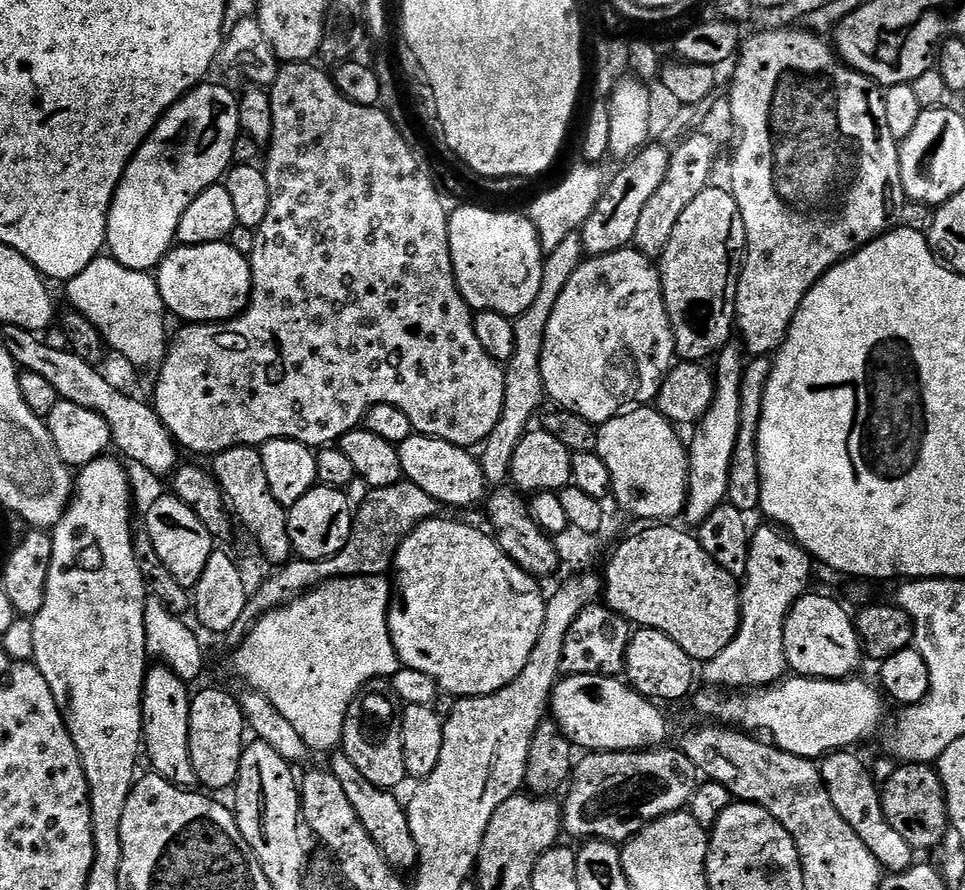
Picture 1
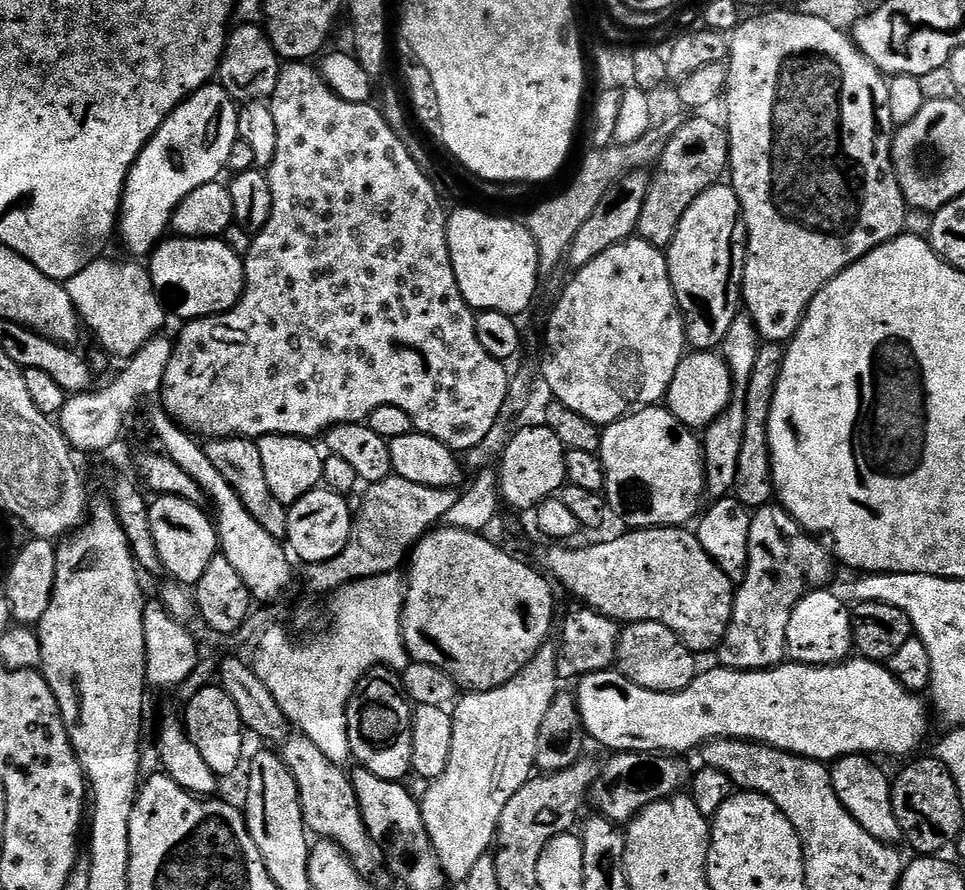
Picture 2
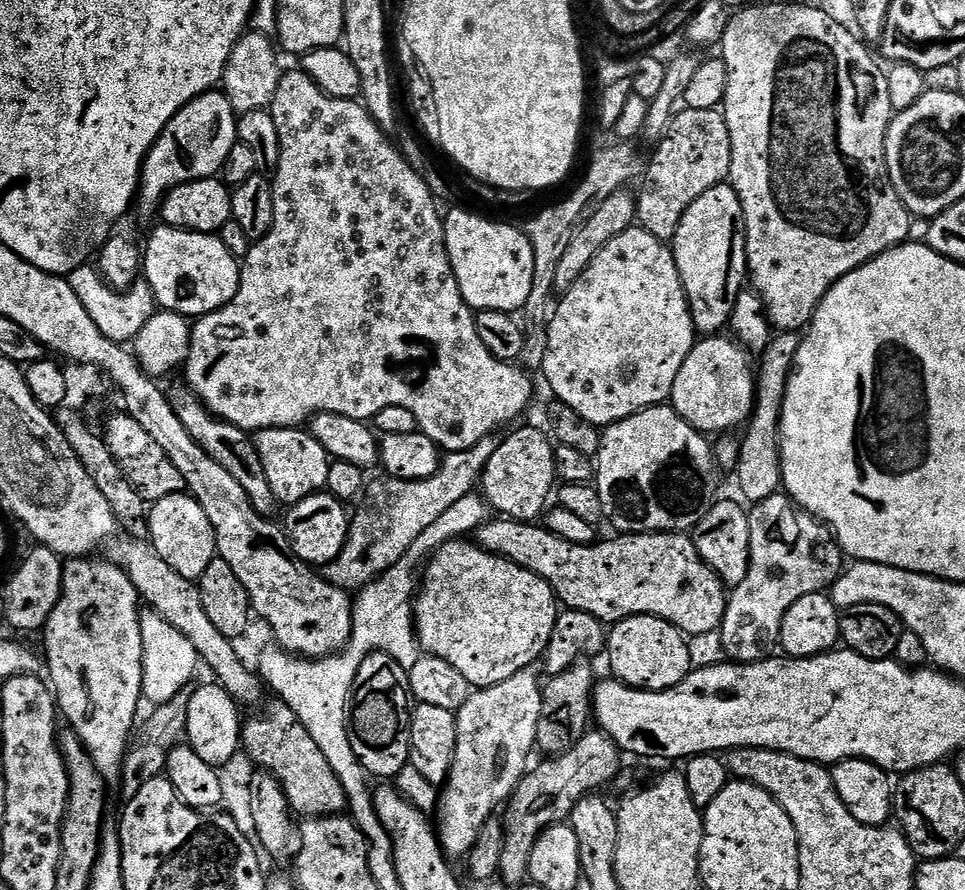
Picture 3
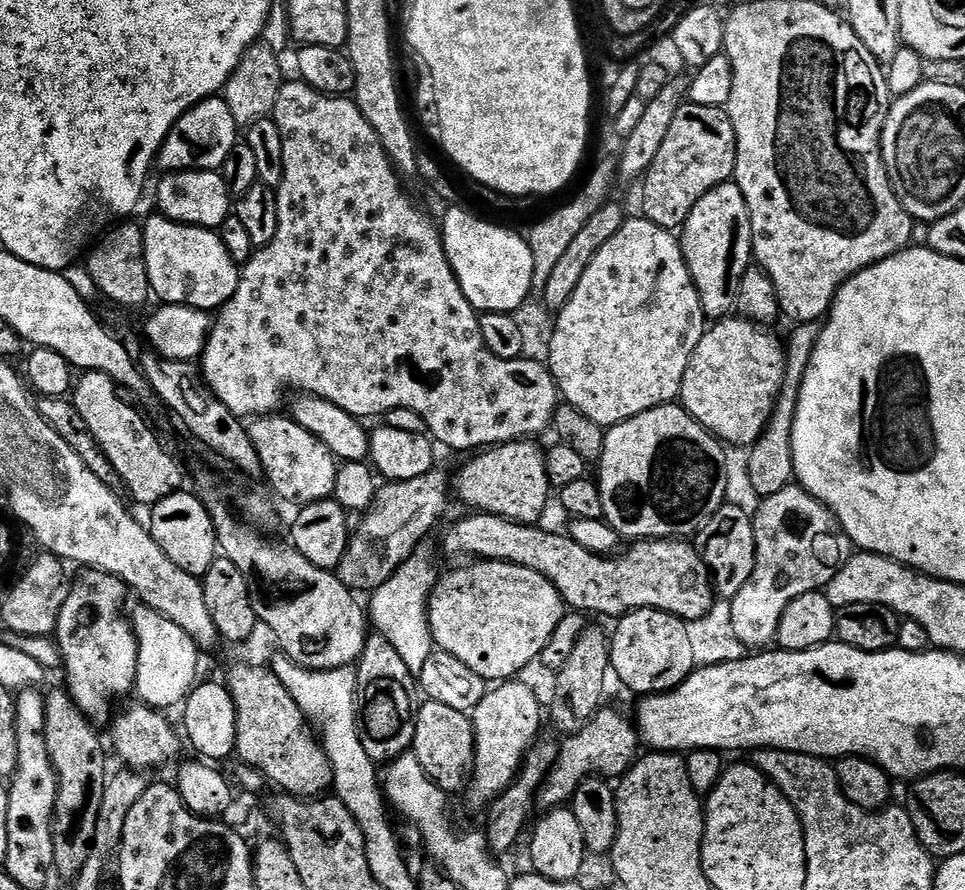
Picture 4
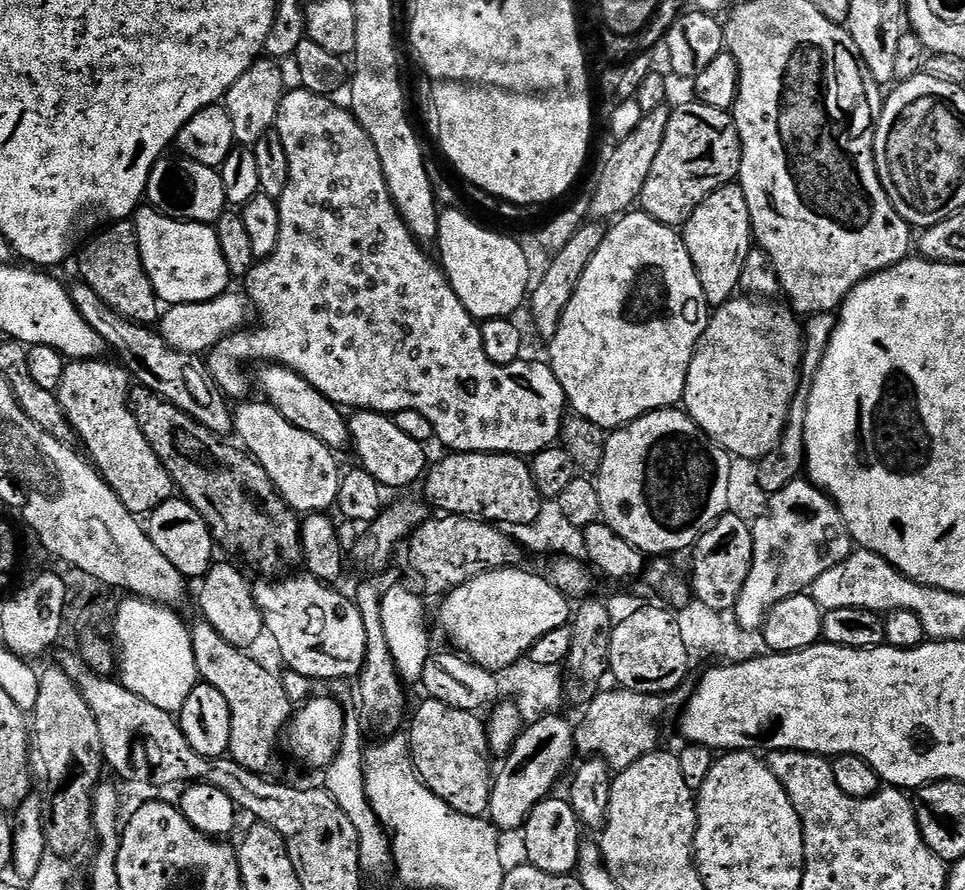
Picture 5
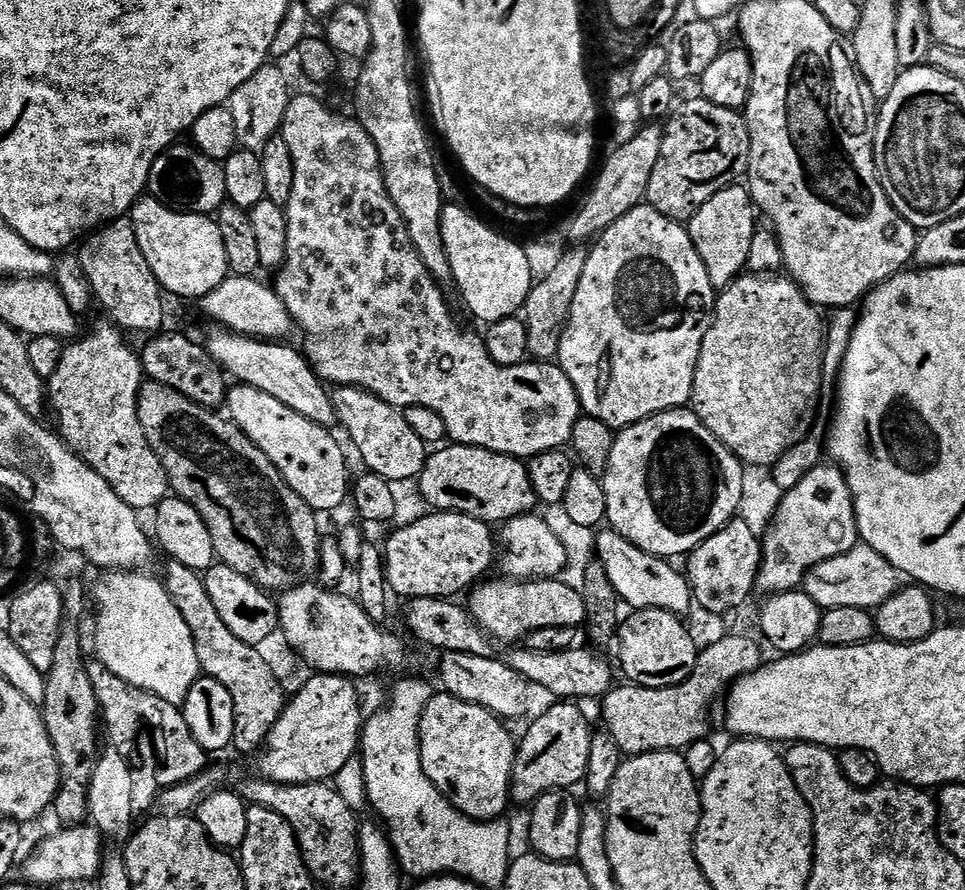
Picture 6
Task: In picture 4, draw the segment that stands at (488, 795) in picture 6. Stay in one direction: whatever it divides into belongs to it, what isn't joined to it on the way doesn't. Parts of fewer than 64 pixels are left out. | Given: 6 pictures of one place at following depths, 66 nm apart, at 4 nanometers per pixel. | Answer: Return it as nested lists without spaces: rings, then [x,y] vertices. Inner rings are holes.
[[[433,700],[421,703],[416,714],[411,751],[416,753],[418,762],[422,762],[422,770],[426,770],[426,774],[445,794],[453,794],[460,787],[463,789],[476,758],[469,713],[450,710],[450,706],[442,706],[442,702]]]

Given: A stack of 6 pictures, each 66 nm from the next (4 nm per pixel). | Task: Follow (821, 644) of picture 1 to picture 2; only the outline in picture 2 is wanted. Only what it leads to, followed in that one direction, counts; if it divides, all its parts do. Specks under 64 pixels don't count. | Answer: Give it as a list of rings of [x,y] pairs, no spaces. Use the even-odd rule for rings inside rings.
[[[828,591],[807,592],[790,614],[784,651],[793,664],[830,666],[842,664],[853,655],[852,613],[849,605],[844,605],[834,593]]]

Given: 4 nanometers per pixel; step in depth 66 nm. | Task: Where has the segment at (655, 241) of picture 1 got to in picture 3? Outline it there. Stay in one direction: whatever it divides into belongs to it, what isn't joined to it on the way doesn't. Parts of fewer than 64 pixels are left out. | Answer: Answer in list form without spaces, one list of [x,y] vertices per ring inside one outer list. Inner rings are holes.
[[[687,107],[681,111],[673,115],[667,134],[655,145],[656,153],[646,164],[642,176],[644,185],[636,196],[636,224],[665,242],[671,242],[678,230],[678,222],[682,222],[682,214],[686,214],[706,190],[729,179],[732,161],[730,130],[723,111]]]

